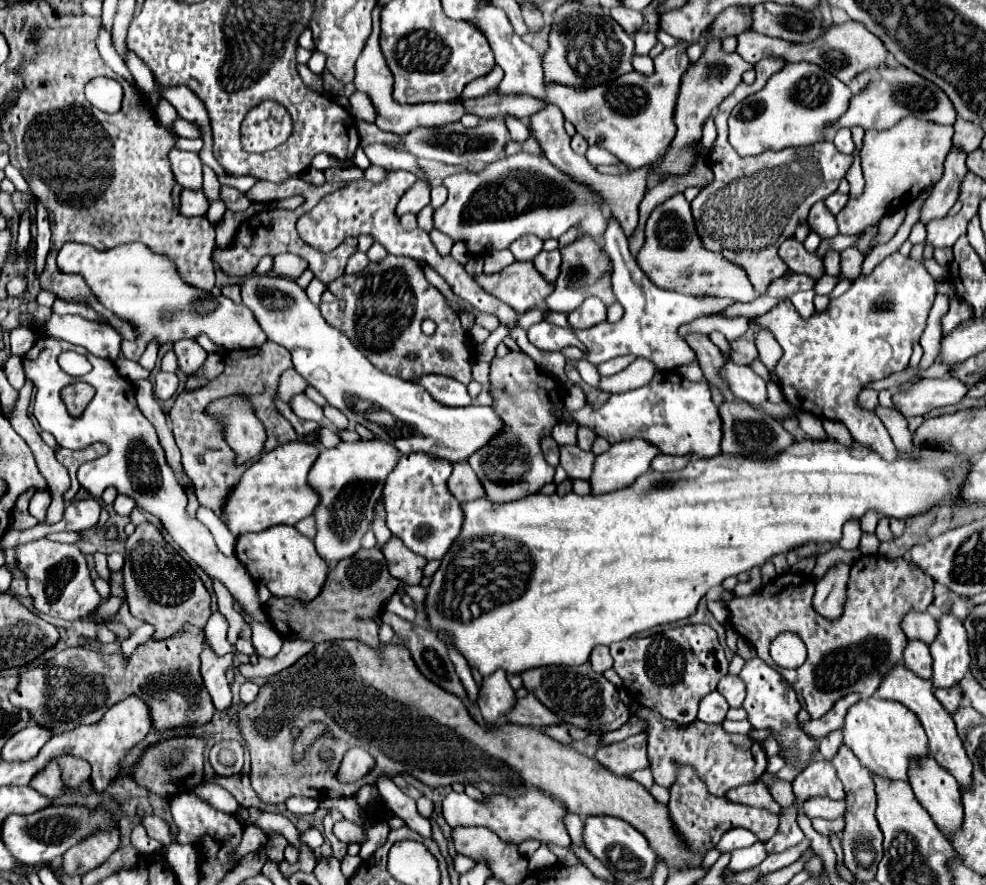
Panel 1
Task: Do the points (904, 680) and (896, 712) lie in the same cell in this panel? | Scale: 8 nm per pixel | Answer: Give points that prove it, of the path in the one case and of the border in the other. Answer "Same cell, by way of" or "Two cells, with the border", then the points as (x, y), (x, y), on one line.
Two cells, with the border (875, 696), (902, 703), (902, 705), (908, 707), (910, 711), (917, 715), (929, 743), (930, 756)

